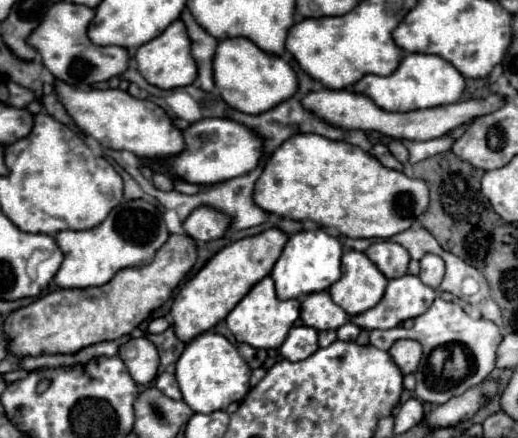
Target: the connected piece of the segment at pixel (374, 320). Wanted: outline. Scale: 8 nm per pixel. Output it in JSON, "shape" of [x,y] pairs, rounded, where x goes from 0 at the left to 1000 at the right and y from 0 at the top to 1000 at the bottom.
{"shape":[[[782,626],[774,635],[751,639],[736,689],[708,712],[681,721],[678,735],[705,753],[763,749],[786,726],[805,726],[820,717],[840,676],[840,662],[820,653],[809,630]]]}

